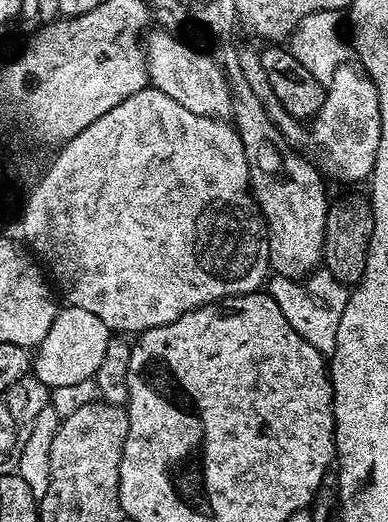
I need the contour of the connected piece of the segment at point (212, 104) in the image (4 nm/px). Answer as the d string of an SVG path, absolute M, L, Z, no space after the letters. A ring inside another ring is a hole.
M155 29L154 34L146 40L146 74L149 83L156 90L168 94L168 98L182 101L182 105L192 114L201 116L212 116L215 118L226 118L231 115L230 111L230 83L226 80L226 75L222 72L221 63L210 56L205 56L202 52L197 52L190 45L182 42L180 37L165 29Z

